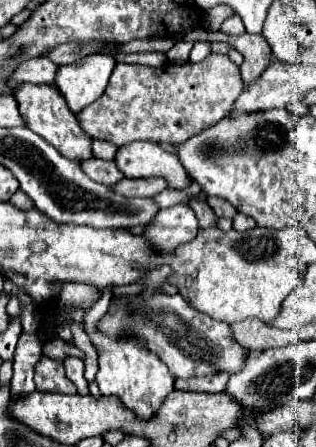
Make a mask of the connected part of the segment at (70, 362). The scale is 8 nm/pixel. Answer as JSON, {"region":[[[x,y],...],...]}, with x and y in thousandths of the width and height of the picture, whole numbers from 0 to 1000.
{"region":[[[209,796],[203,801],[203,823],[209,823],[209,841],[241,859],[253,881],[278,881],[278,855],[266,846],[266,810],[241,796]]]}

